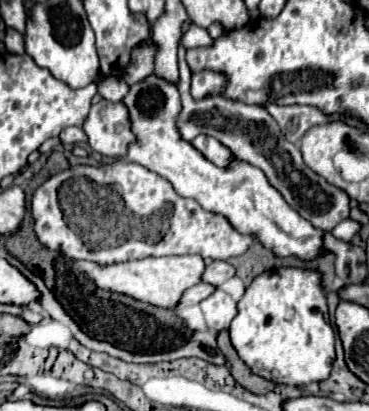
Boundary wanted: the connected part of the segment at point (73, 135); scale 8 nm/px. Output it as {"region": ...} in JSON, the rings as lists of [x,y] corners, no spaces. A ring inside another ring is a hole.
{"region":[[[69,126],[65,128],[61,134],[59,134],[61,142],[63,144],[79,144],[79,142],[85,142],[85,132],[79,128],[79,126]]]}

